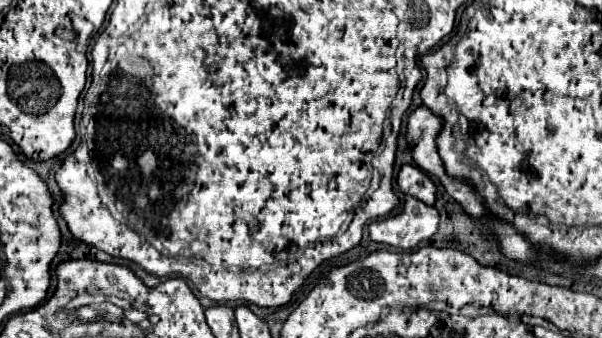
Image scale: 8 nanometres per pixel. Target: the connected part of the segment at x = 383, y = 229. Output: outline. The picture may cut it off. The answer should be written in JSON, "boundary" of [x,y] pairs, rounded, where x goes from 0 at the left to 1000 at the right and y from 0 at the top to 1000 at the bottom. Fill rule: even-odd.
{"boundary":[[[676,577],[669,624],[659,636],[613,660],[613,701],[623,719],[640,719],[666,737],[686,737],[726,683],[729,630],[723,612]]]}

